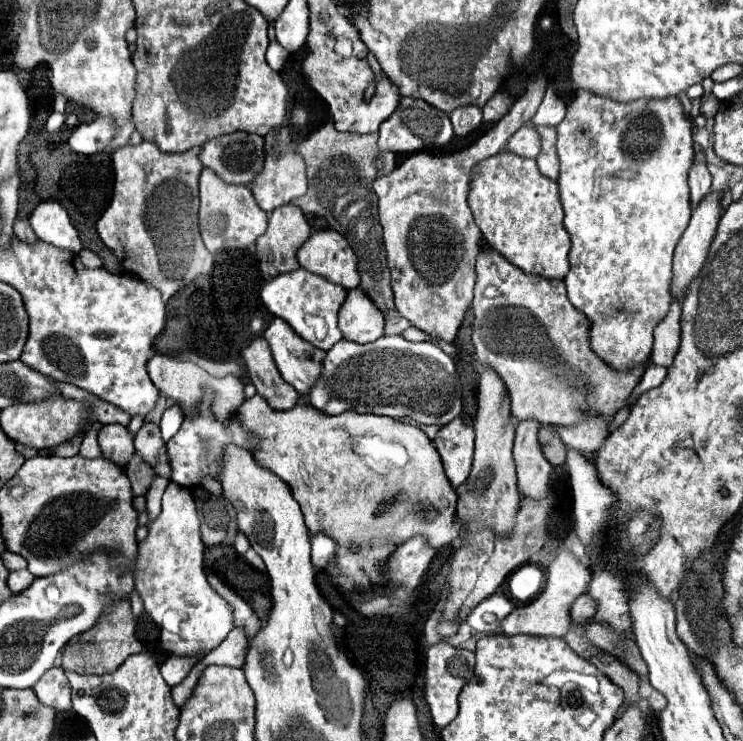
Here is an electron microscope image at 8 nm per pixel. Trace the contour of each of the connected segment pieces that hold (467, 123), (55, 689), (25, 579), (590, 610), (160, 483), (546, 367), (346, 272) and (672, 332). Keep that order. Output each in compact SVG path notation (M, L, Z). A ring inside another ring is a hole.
M459 106L449 114L449 118L451 118L455 134L467 136L481 124L483 114L481 114L481 108L477 108L477 106Z
M51 668L41 676L41 680L33 686L39 702L63 712L71 708L71 688L65 678L63 668Z
M17 570L17 572L11 572L9 574L9 590L13 594L19 594L23 592L31 582L33 582L33 574L29 570Z
M581 594L569 608L569 616L573 624L585 624L593 614L595 614L595 602L589 594Z
M157 476L157 478L153 480L153 484L151 484L149 492L145 494L145 498L147 498L147 512L149 512L149 520L155 520L155 518L159 516L159 512L161 512L161 496L163 496L163 492L165 492L167 484L169 484L169 480L165 480L165 478Z
M483 250L477 256L477 284L473 298L473 344L479 362L493 368L505 382L511 396L511 414L517 420L537 420L541 424L555 426L575 426L587 414L601 414L613 418L621 408L627 406L627 400L633 388L641 382L643 372L649 364L637 366L633 370L621 372L605 364L589 344L589 320L581 316L565 296L563 280L547 280L537 274L527 274L521 268L507 262L495 250ZM493 284L499 288L501 296L487 298L483 290Z
M319 230L297 252L299 264L351 290L359 286L357 256L337 230Z
M673 300L669 306L669 312L665 314L663 320L659 320L653 336L653 352L651 352L651 362L669 368L673 364L673 356L677 354L679 342L681 342L681 328L679 328L679 318L681 318L681 302Z

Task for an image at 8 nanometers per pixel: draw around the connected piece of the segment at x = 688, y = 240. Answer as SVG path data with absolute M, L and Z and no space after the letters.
M709 192L701 202L699 206L695 208L693 216L691 216L691 222L685 230L685 234L681 236L677 248L675 248L675 260L673 260L673 282L671 282L671 296L675 296L677 300L685 296L687 288L689 288L689 280L693 280L705 260L707 260L707 250L711 246L711 240L715 236L715 230L717 230L717 224L719 224L719 218L721 218L721 198L723 198L723 192Z

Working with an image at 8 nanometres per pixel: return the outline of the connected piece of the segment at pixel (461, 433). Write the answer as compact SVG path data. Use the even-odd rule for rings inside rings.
M455 418L437 432L435 448L443 460L449 482L455 488L461 486L471 472L473 440L475 440L473 428L467 426L461 418Z

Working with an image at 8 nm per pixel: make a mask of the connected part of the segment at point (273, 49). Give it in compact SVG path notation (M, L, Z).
M271 40L269 42L269 48L267 48L267 64L273 68L273 70L281 70L285 58L289 56L289 52L285 52L285 48L281 48L281 44L277 40Z

